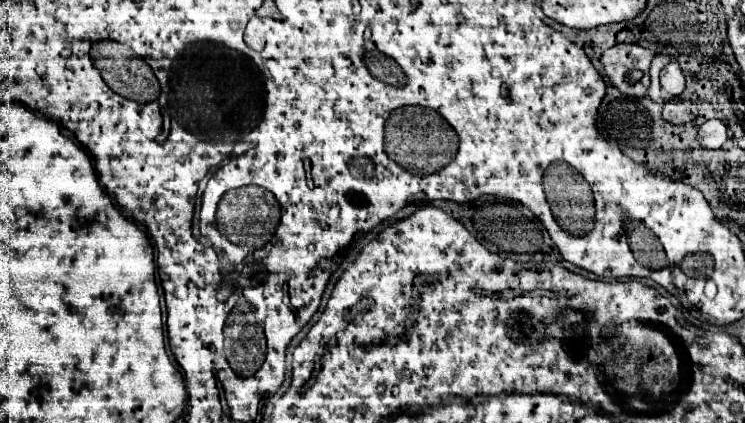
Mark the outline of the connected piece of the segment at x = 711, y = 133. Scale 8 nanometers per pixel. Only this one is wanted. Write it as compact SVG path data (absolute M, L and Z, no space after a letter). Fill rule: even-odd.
M706 120L698 128L698 142L704 148L720 148L726 142L726 126L722 120Z

